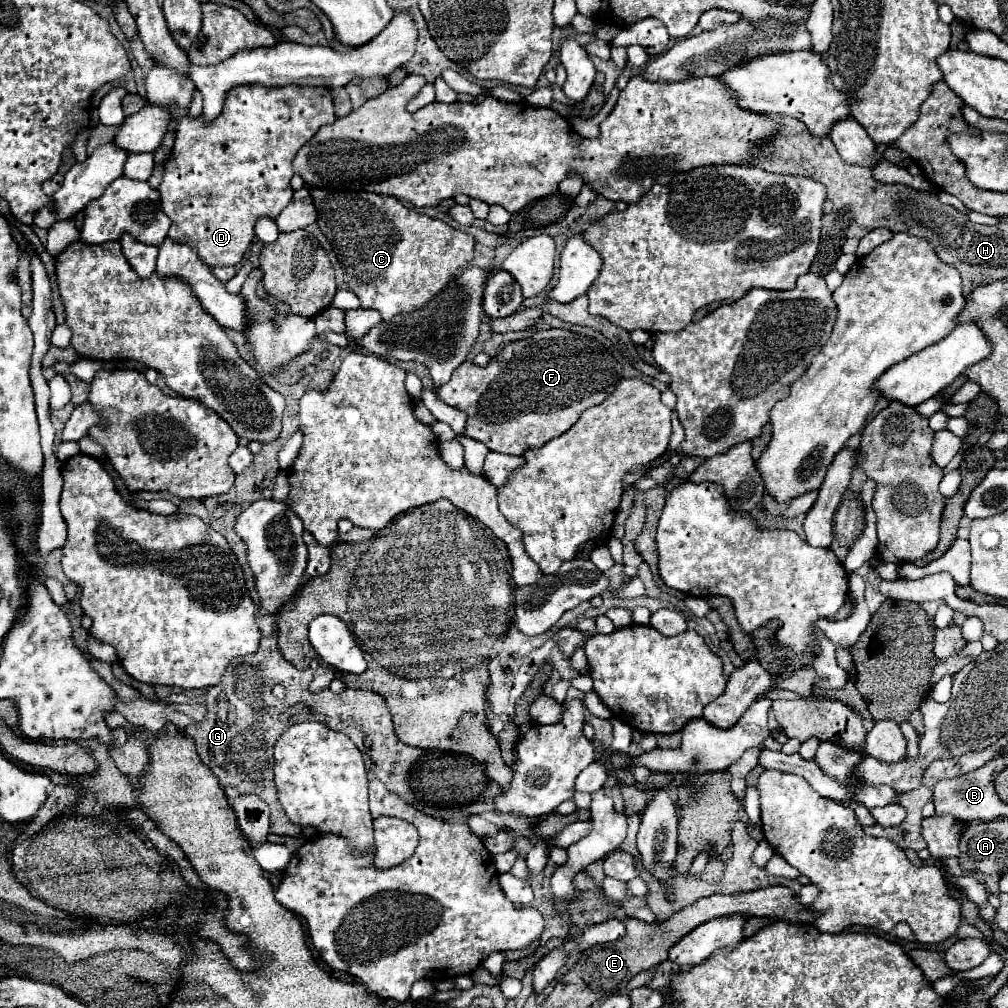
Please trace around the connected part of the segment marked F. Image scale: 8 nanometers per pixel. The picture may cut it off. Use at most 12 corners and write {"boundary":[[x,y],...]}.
{"boundary":[[535,331],[435,387],[467,437],[523,455],[621,381],[601,343]]}

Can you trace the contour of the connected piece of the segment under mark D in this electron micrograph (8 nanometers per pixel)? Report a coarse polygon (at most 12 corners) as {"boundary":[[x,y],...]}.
{"boundary":[[239,85],[183,115],[159,187],[169,237],[241,263],[291,201],[329,89]]}

